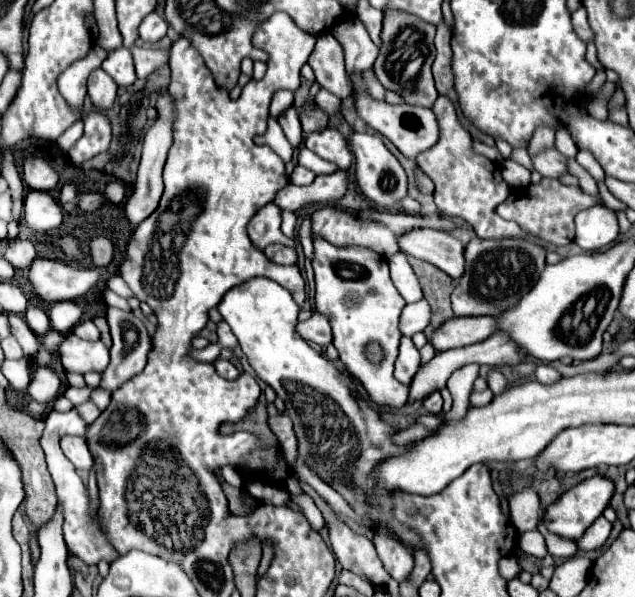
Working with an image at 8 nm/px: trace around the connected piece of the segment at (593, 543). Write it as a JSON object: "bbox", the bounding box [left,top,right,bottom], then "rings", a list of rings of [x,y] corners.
{"bbox":[576,517,612,551],"rings":[[[604,517],[596,519],[596,521],[594,521],[594,523],[592,523],[592,525],[586,529],[584,537],[576,541],[578,549],[580,549],[580,551],[592,551],[592,549],[600,549],[600,547],[606,543],[606,539],[608,539],[610,529],[612,529],[612,523],[608,523]]]}

